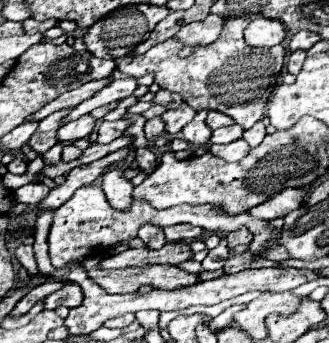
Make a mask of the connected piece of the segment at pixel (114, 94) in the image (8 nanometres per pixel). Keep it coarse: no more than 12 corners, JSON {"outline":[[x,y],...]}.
{"outline":[[136,78],[114,80],[96,96],[80,102],[62,124],[98,106],[132,96]]}

